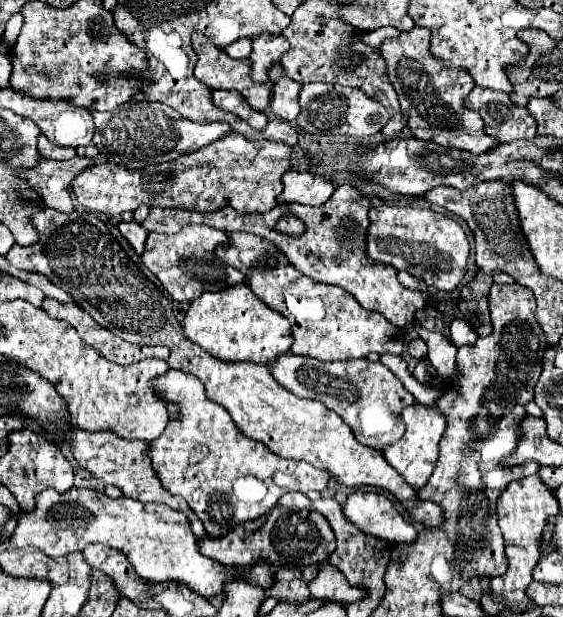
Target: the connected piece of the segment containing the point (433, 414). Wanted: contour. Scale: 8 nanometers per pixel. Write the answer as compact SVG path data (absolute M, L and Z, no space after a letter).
M410 405L402 411L402 421L406 425L406 433L392 445L384 447L384 459L404 477L404 481L414 487L414 489L420 489L428 483L434 467L436 467L436 461L438 461L438 441L444 433L444 427L446 427L446 419L444 415L434 407L422 407L422 405Z

